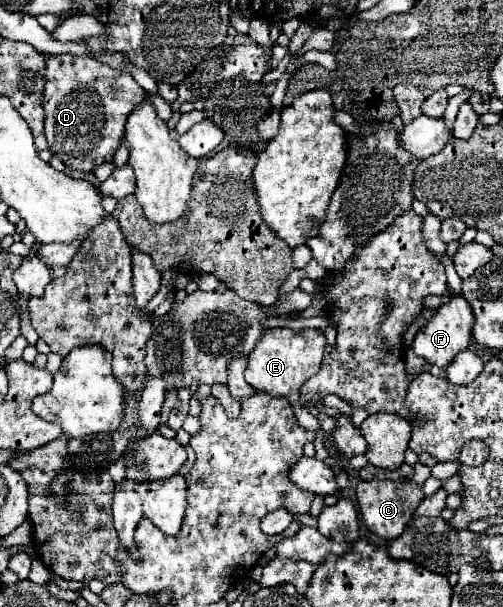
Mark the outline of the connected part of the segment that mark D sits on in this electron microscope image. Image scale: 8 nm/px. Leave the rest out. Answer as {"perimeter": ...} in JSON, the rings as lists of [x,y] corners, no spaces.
{"perimeter":[[[61,55],[47,57],[45,67],[45,91],[43,91],[43,107],[45,107],[45,137],[53,155],[57,155],[67,167],[75,171],[93,171],[103,161],[113,159],[115,149],[119,147],[127,115],[145,99],[145,89],[137,85],[137,81],[129,73],[113,71],[101,61],[87,55]]]}

